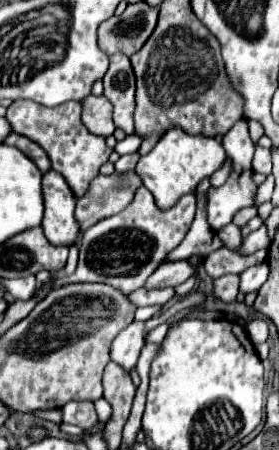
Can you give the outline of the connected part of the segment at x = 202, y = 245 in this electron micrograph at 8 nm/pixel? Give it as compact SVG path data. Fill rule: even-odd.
M203 179L195 193L195 197L197 197L195 221L193 221L187 237L183 239L183 243L171 253L171 259L189 259L193 255L209 255L215 249L223 247L223 241L219 241L217 233L213 233L207 223L207 209L205 209L207 191L209 191L209 179Z

